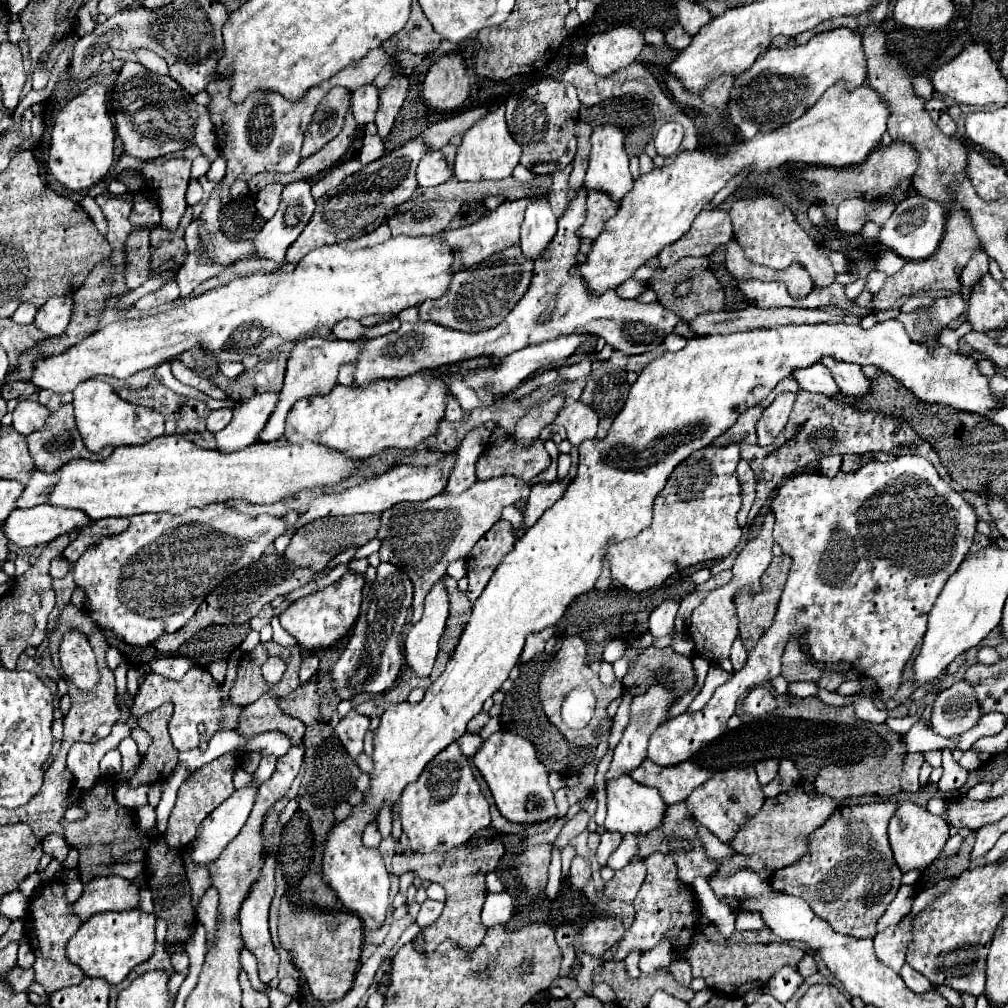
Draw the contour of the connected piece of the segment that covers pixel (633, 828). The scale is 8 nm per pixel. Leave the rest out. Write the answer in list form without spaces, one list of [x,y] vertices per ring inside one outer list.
[[[630,775],[616,777],[616,781],[606,783],[606,797],[608,797],[608,815],[604,821],[606,831],[618,831],[622,835],[626,833],[648,833],[656,829],[664,817],[666,803],[662,801],[658,789],[644,787],[636,783]]]

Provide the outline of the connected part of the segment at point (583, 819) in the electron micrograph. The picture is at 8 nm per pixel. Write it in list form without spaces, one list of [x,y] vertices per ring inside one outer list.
[[[580,811],[562,831],[560,831],[560,835],[558,835],[558,839],[554,841],[554,845],[558,845],[558,847],[564,847],[566,843],[570,843],[570,839],[572,837],[576,837],[578,833],[582,833],[584,829],[586,829],[586,825],[588,825],[588,817],[586,817],[586,811]]]

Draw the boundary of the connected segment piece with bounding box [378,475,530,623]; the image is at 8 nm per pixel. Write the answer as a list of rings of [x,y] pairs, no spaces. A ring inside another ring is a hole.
[[[494,477],[488,481],[476,481],[470,489],[466,489],[460,495],[452,493],[438,493],[438,497],[432,497],[422,503],[400,503],[394,505],[392,509],[386,509],[380,517],[380,529],[378,529],[378,539],[382,541],[380,547],[380,561],[388,563],[398,563],[408,577],[412,577],[414,583],[414,603],[412,603],[412,623],[420,621],[422,617],[422,607],[424,607],[424,597],[432,589],[432,585],[446,575],[446,569],[452,561],[466,559],[472,551],[472,547],[478,543],[478,539],[500,519],[500,511],[506,505],[512,505],[516,499],[528,497],[530,485],[516,479],[516,477]]]

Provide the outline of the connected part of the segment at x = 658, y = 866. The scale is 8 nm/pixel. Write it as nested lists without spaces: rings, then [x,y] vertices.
[[[652,853],[648,859],[644,859],[644,863],[648,867],[648,873],[633,902],[636,917],[634,917],[632,927],[626,931],[626,935],[618,943],[614,961],[624,961],[626,955],[632,951],[650,951],[666,939],[672,945],[672,953],[674,953],[674,961],[670,963],[668,973],[678,981],[678,985],[690,987],[692,973],[690,973],[690,965],[686,959],[686,949],[690,949],[694,935],[698,931],[698,921],[702,917],[700,903],[696,899],[694,889],[684,885],[676,877],[676,865],[672,857],[664,853]]]

